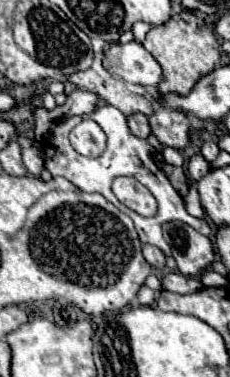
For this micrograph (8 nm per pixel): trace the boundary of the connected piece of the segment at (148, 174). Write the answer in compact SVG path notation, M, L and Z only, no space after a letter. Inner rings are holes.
M100 104L100 106L98 106L94 112L90 112L88 116L90 116L92 120L96 120L98 126L100 126L100 128L106 132L106 136L108 136L108 144L106 144L104 154L102 154L100 158L82 158L82 155L79 155L78 152L70 146L70 140L68 140L70 130L78 124L80 118L78 118L78 116L66 118L66 120L62 120L62 122L54 128L52 136L48 138L48 142L46 142L46 146L44 146L44 166L48 168L48 172L50 172L52 176L64 176L64 178L68 178L74 186L78 186L82 192L98 192L98 194L102 194L104 198L108 198L116 208L120 208L124 214L128 214L128 216L134 220L134 226L136 226L136 232L138 232L142 244L148 242L148 244L158 246L158 248L166 254L166 257L172 255L172 248L167 247L167 243L164 242L164 236L162 236L162 224L164 224L164 222L180 220L180 222L190 224L192 228L196 228L198 232L202 232L202 234L206 234L206 236L210 234L210 228L208 228L208 224L206 224L204 220L192 218L192 216L186 212L182 196L178 198L178 192L172 188L172 184L168 182L168 178L164 176L164 172L154 164L154 160L152 160L152 156L150 156L152 146L150 146L146 140L136 138L136 136L130 134L130 128L128 128L128 124L126 124L126 118L124 118L124 114L122 114L118 108L114 108L114 106L110 106L110 104ZM116 176L132 176L132 178L136 178L138 182L142 182L142 184L154 194L154 198L158 200L158 214L156 214L154 218L142 218L142 216L136 214L134 210L130 210L130 208L126 208L124 204L120 204L120 202L116 200L116 196L112 194L112 190L110 190L110 184L112 184L112 180L114 180Z

